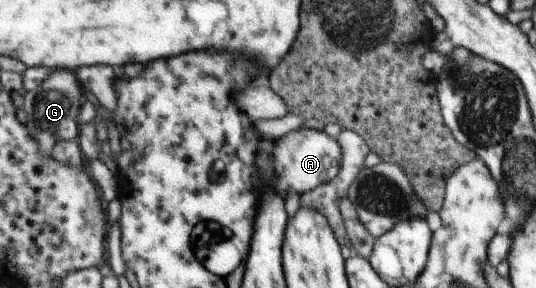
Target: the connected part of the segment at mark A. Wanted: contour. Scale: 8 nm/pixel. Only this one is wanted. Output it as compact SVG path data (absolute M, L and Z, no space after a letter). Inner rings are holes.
M301 127L299 130L284 134L274 143L275 174L273 174L273 178L277 178L277 180L273 180L273 184L277 188L272 189L277 190L281 194L281 198L285 198L291 190L295 194L311 192L318 186L337 178L337 174L341 170L343 150L341 150L339 142L330 138L325 131Z

